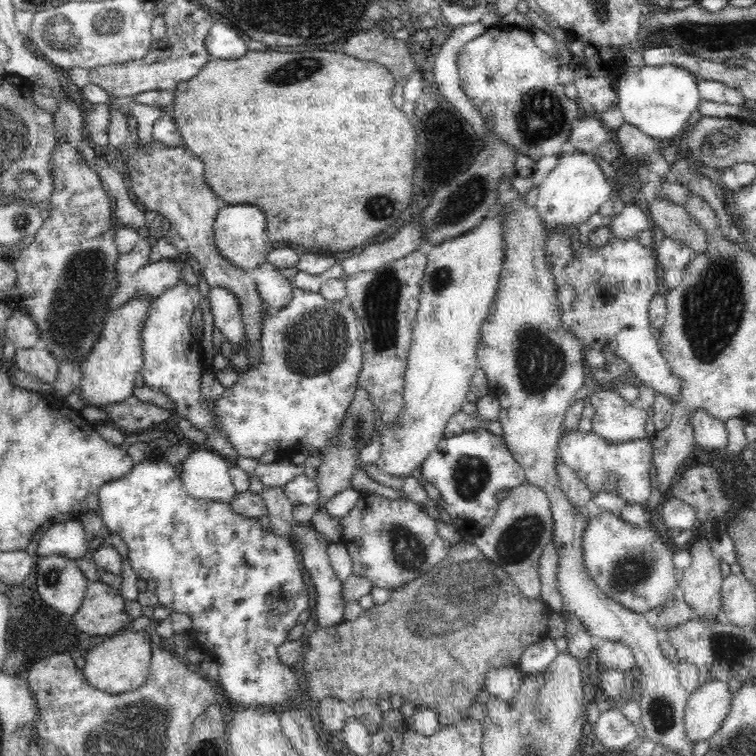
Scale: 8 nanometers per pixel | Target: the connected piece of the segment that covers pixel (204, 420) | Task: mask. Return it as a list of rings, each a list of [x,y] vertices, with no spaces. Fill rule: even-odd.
[[[179,281],[154,298],[139,336],[142,337],[142,358],[145,386],[160,390],[175,402],[175,416],[186,418],[196,428],[206,432],[206,448],[225,459],[238,459],[234,446],[226,436],[214,428],[214,403],[202,399],[201,381],[206,370],[202,366],[200,343],[190,330],[194,308],[201,304],[202,297],[198,286]]]

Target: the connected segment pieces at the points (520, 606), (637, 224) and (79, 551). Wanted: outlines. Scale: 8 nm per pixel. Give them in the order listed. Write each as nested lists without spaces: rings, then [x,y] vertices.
[[[464,539],[448,549],[448,554],[436,566],[430,568],[428,572],[421,574],[418,578],[406,582],[393,590],[389,594],[388,600],[384,604],[377,604],[369,609],[363,610],[356,620],[344,621],[338,625],[332,626],[317,626],[317,629],[308,638],[308,650],[304,653],[304,676],[306,676],[306,693],[310,694],[311,698],[319,702],[326,697],[334,697],[345,702],[346,707],[353,706],[353,702],[366,698],[374,702],[386,698],[386,696],[400,696],[403,702],[412,702],[417,708],[430,708],[435,712],[439,725],[444,727],[452,725],[465,719],[469,719],[476,714],[477,703],[475,702],[476,694],[480,692],[480,688],[484,687],[484,676],[490,668],[502,667],[518,667],[520,664],[520,656],[527,646],[540,642],[547,636],[548,620],[552,610],[540,598],[528,599],[524,593],[513,583],[510,575],[502,570],[495,562],[492,562],[486,555],[477,549],[477,546],[470,539]]]
[[[626,202],[622,212],[612,216],[609,228],[612,232],[612,240],[635,240],[642,230],[649,230],[650,220],[648,220],[644,210]]]
[[[77,517],[57,520],[39,540],[36,557],[65,556],[79,559],[87,551],[87,540],[82,522]]]

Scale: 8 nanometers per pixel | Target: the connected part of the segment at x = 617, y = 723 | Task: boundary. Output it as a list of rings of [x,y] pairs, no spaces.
[[[618,707],[602,711],[598,722],[594,724],[594,734],[608,750],[608,753],[622,753],[623,748],[639,736],[632,722],[621,714]]]

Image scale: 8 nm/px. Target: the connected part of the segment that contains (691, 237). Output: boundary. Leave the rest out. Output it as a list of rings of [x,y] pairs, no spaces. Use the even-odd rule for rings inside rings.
[[[656,195],[649,209],[655,226],[661,228],[667,238],[686,244],[696,253],[706,248],[709,235],[683,206]]]

